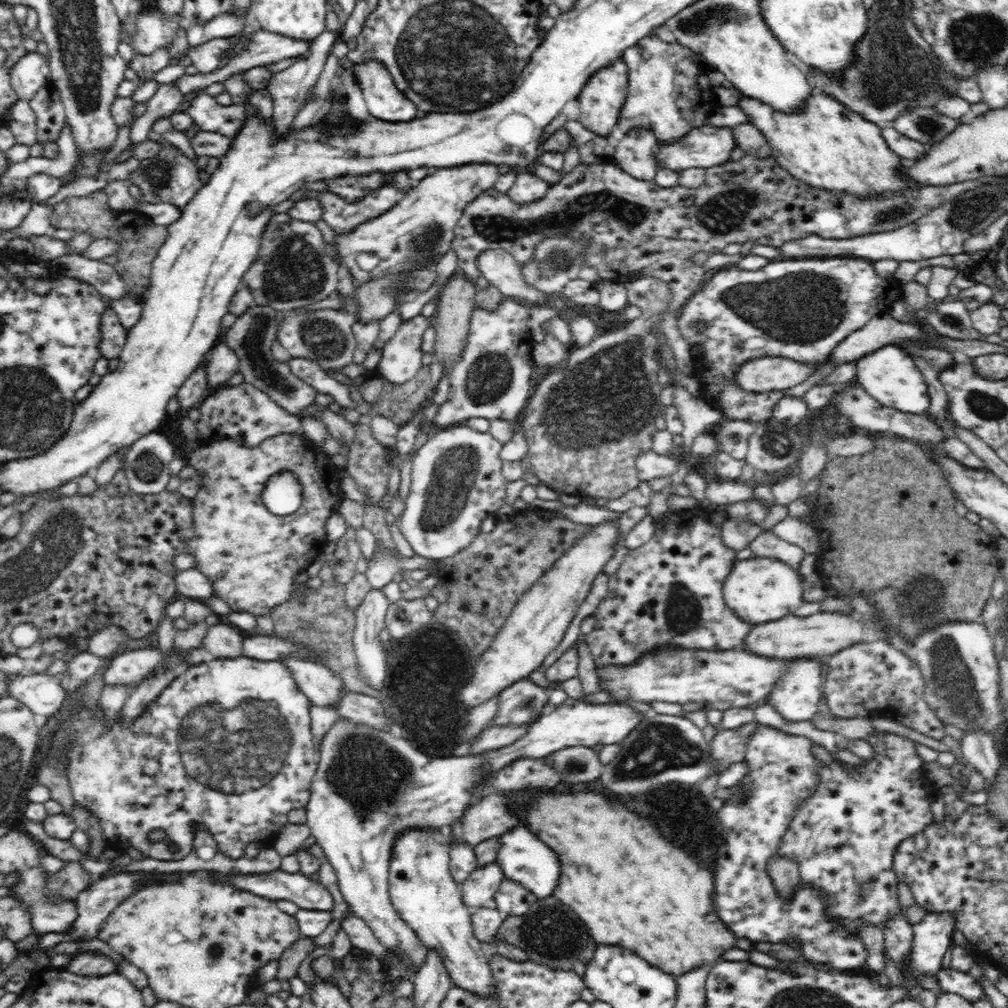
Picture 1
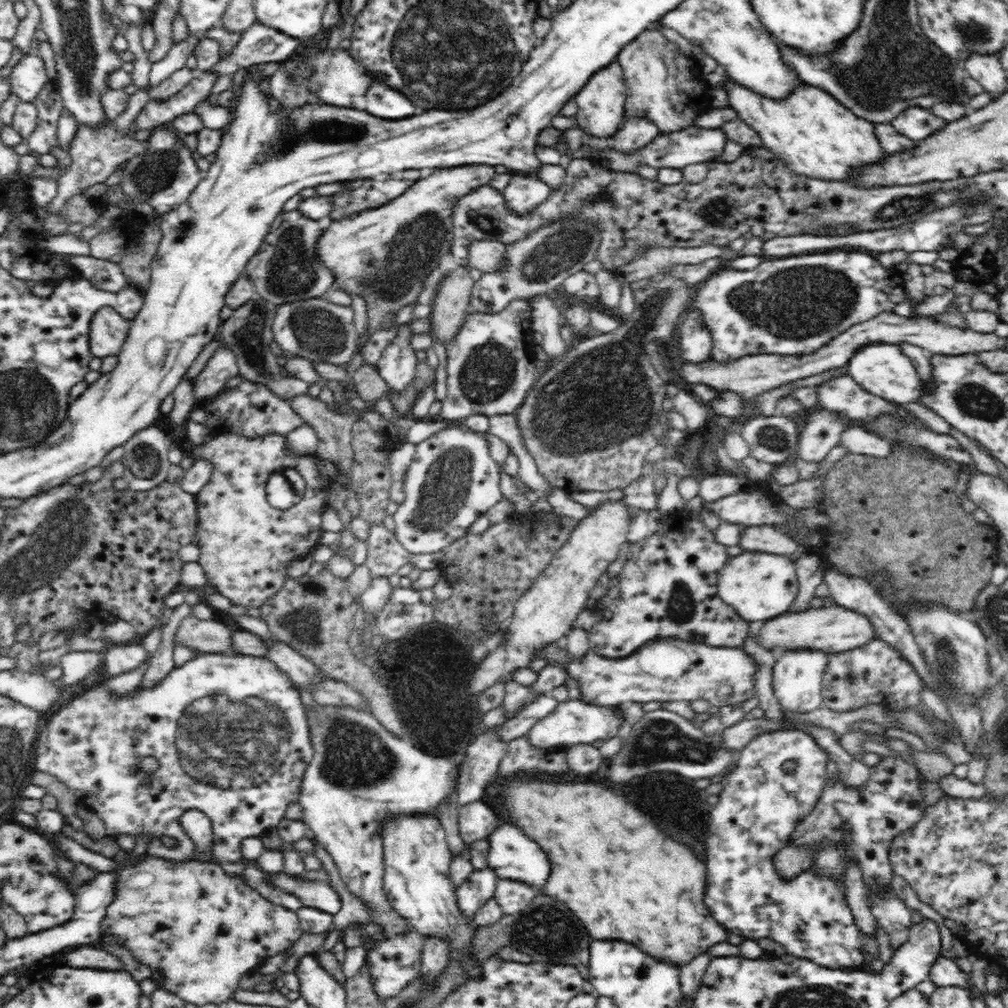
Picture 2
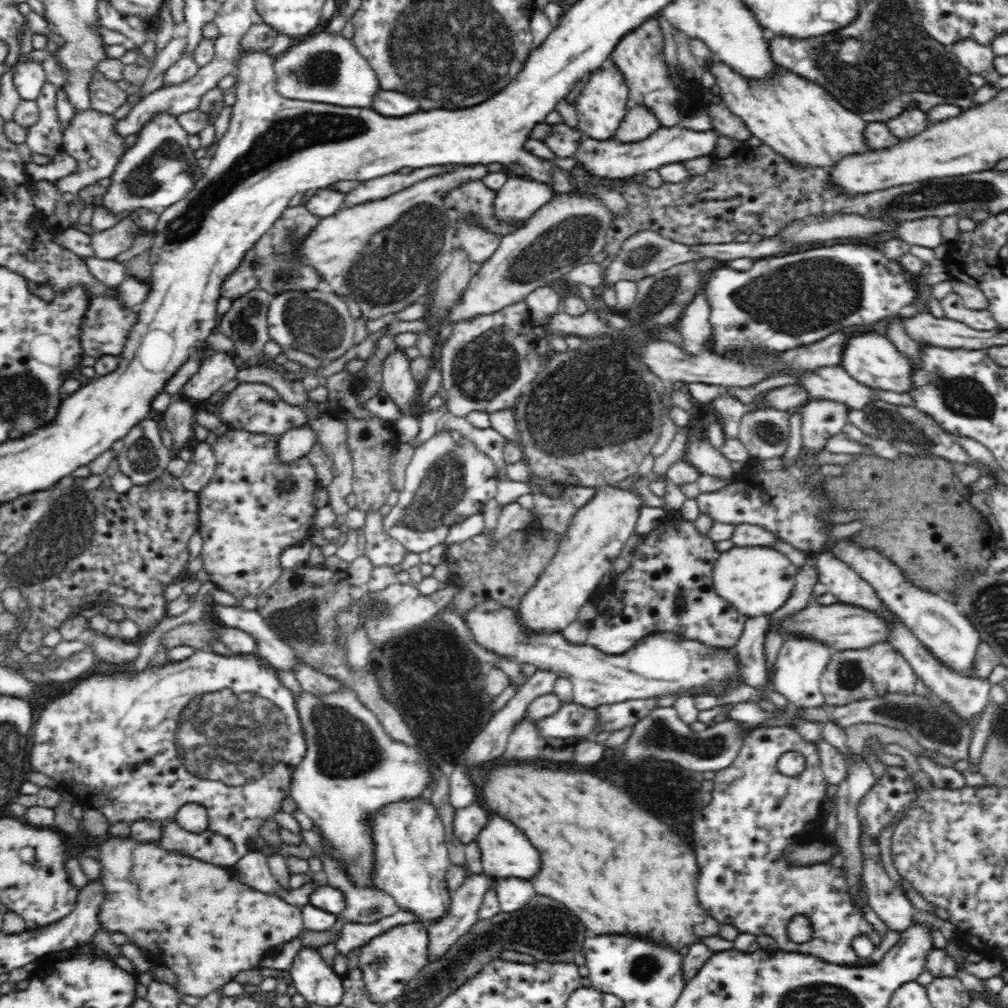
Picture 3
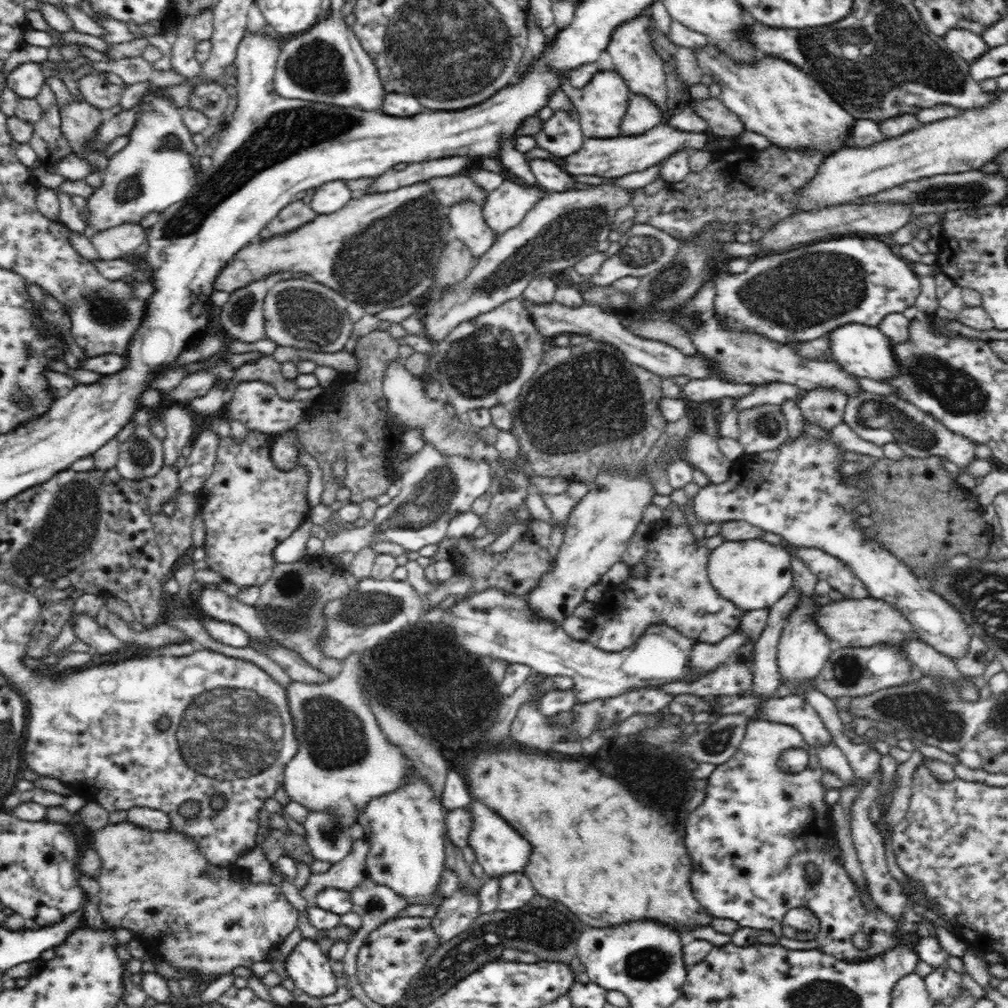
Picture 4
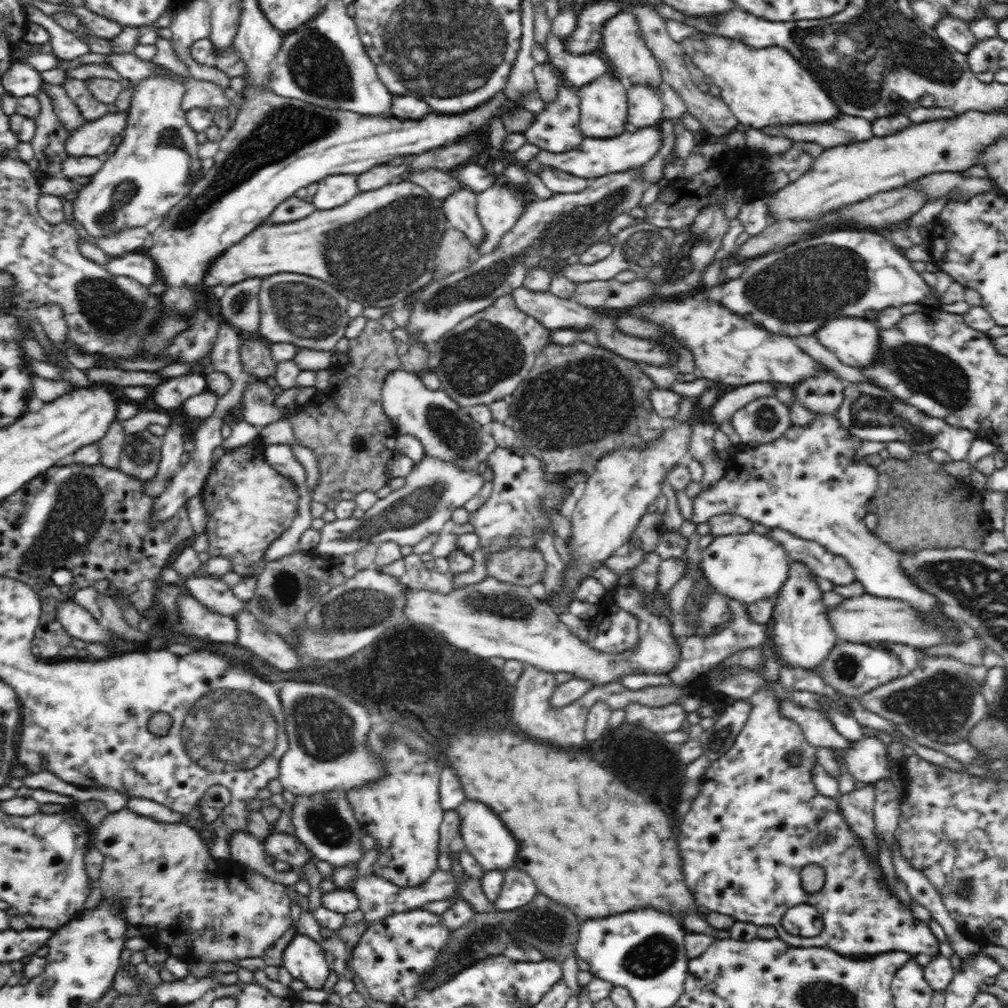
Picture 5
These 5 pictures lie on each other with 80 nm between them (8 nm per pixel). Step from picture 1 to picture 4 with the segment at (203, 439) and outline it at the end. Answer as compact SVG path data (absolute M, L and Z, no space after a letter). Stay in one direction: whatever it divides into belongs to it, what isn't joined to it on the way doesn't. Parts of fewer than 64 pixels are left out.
M242 381L233 388L230 402L226 406L226 416L230 420L242 422L251 431L274 435L274 432L293 430L294 426L302 422L302 418L306 416L308 406L304 401L287 401L280 398L277 390L266 382Z

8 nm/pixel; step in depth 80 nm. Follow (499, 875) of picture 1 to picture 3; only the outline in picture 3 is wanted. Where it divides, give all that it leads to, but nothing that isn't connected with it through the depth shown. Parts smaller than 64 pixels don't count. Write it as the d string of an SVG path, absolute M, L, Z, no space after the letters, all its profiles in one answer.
M484 872L478 874L471 873L467 875L466 880L455 891L450 891L450 906L444 912L444 916L427 925L427 936L429 940L427 954L429 962L438 961L441 957L444 957L446 952L450 951L453 944L478 922L478 911L482 906L482 900L484 900L486 892L494 887L495 881L496 878Z

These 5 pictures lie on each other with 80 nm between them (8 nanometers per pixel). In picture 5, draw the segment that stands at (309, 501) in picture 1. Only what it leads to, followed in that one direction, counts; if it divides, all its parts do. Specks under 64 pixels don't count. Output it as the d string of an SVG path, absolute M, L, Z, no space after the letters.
M257 436L247 445L226 449L220 460L213 463L213 468L201 491L204 510L208 516L205 531L208 533L210 546L207 552L211 558L214 556L229 558L232 561L232 571L243 578L256 577L264 570L267 563L262 557L264 550L290 528L298 511L300 499L295 484L292 480L279 475L279 472L268 464L262 448L263 445Z

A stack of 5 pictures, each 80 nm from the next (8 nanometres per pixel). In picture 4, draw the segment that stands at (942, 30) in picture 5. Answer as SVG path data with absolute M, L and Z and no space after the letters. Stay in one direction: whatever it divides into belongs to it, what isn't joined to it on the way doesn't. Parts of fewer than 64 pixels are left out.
M951 29L942 38L948 48L968 65L972 65L989 50L982 37L963 29Z

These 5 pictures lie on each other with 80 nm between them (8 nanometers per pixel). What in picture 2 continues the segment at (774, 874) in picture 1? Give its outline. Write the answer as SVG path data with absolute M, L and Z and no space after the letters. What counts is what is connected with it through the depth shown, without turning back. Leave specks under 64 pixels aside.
M791 843L779 850L773 858L777 873L783 880L792 880L800 872L809 870L815 861L811 848L799 848Z

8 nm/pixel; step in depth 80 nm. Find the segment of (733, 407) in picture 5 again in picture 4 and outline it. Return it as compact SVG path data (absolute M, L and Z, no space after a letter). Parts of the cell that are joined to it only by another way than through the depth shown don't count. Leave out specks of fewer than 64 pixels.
M782 382L760 383L760 386L756 386L748 396L736 398L734 401L736 401L736 409L741 411L762 404L780 406L786 400L797 401L800 396L802 396L801 388L793 384Z

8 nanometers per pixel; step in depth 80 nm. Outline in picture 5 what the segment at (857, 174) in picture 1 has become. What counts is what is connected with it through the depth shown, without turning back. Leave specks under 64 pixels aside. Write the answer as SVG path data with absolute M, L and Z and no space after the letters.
M715 34L692 35L680 44L694 65L711 78L711 84L720 88L719 98L729 106L742 129L827 124L842 114L820 83L780 47L754 49L736 38Z

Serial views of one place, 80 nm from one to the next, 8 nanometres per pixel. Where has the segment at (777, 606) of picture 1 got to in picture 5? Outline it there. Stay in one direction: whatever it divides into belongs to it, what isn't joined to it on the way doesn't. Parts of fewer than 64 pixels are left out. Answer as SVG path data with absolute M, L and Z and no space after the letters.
M756 532L714 537L710 546L701 550L701 556L700 568L707 581L720 595L744 605L776 598L792 562L784 547Z

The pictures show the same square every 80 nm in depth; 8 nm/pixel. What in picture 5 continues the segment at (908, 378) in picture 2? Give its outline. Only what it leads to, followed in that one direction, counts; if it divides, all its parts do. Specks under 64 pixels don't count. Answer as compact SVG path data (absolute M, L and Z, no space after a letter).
M830 318L814 335L840 362L852 368L868 368L878 360L879 327L862 318Z

